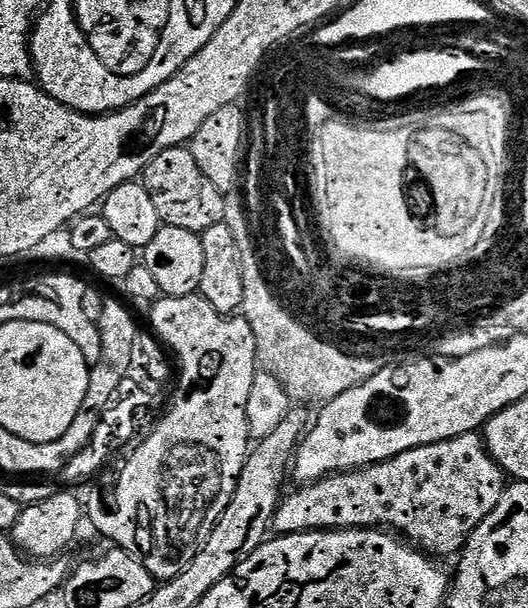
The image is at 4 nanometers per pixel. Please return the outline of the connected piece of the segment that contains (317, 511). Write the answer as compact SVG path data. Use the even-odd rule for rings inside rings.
M478 432L466 433L448 441L438 441L432 445L410 449L388 461L382 461L376 465L367 465L364 469L351 469L348 473L333 473L330 477L323 477L319 481L304 484L299 487L296 493L289 494L290 492L288 492L280 500L279 509L275 513L273 529L279 535L285 533L313 533L317 529L382 529L402 535L410 544L422 549L424 553L432 558L444 559L443 557L451 556L454 558L467 544L467 539L471 536L472 531L487 518L489 511L493 511L493 507L497 507L497 503L501 503L501 495L507 489L508 484L509 481L505 476L504 469L491 457L486 440Z

